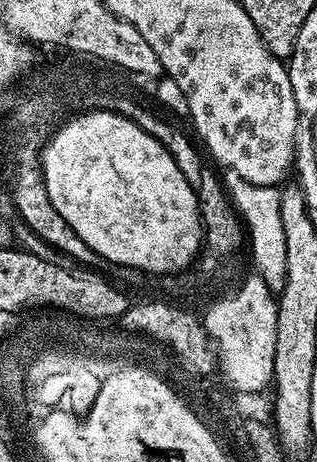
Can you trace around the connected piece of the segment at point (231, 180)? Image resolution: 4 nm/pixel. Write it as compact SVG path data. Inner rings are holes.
M231 171L224 173L223 183L247 229L247 244L253 247L253 260L257 263L256 275L265 280L274 294L280 293L285 284L287 266L287 242L283 238L283 218L279 214L280 191L276 187L268 188L247 182Z

